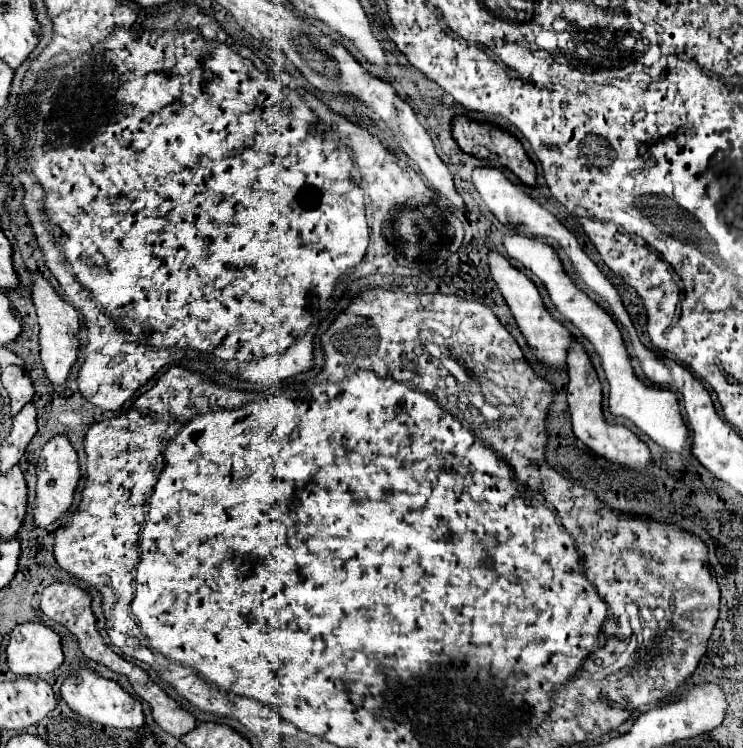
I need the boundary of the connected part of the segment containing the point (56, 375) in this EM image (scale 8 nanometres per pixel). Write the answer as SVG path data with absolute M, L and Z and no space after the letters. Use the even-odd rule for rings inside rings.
M32 275L32 279L34 279L32 301L36 305L38 325L40 325L40 357L42 357L42 367L46 371L48 379L52 381L52 385L64 387L66 379L70 377L72 367L74 367L74 363L78 359L78 351L80 351L80 321L78 321L78 311L66 299L62 299L44 277Z

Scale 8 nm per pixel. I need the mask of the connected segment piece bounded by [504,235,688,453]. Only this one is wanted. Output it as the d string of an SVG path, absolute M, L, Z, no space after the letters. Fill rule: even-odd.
M520 235L504 237L504 247L512 259L522 263L528 271L532 271L544 283L554 307L576 329L580 329L582 335L594 345L600 361L602 361L602 369L606 373L606 379L610 383L610 397L608 397L610 413L614 417L624 417L628 421L632 421L642 433L646 433L654 443L658 443L666 451L682 453L684 445L688 443L688 429L682 421L676 395L668 389L646 387L640 379L636 379L618 325L612 321L612 317L596 301L592 301L584 291L580 291L574 285L574 281L566 275L556 251L548 243L544 243L542 239L530 239L530 237L520 237Z

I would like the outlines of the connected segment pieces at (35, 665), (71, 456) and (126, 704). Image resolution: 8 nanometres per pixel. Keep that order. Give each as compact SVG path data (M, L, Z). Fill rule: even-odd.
M40 623L16 625L6 647L6 661L18 677L44 677L54 673L64 663L60 637Z
M58 435L44 445L38 465L36 465L36 475L38 475L38 481L36 481L34 521L40 527L48 527L48 525L56 523L58 519L62 519L64 513L68 513L68 509L74 501L78 481L80 481L80 461L66 435Z
M88 669L68 677L60 687L60 695L74 713L78 713L80 717L86 717L88 721L114 727L114 729L130 729L130 731L140 731L140 727L144 725L142 703L132 695L128 695L116 681L104 679Z

